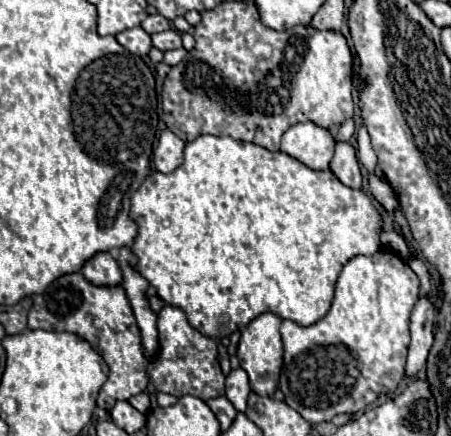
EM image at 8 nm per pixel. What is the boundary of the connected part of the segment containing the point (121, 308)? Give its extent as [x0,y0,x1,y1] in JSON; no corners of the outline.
[29,272,149,410]

